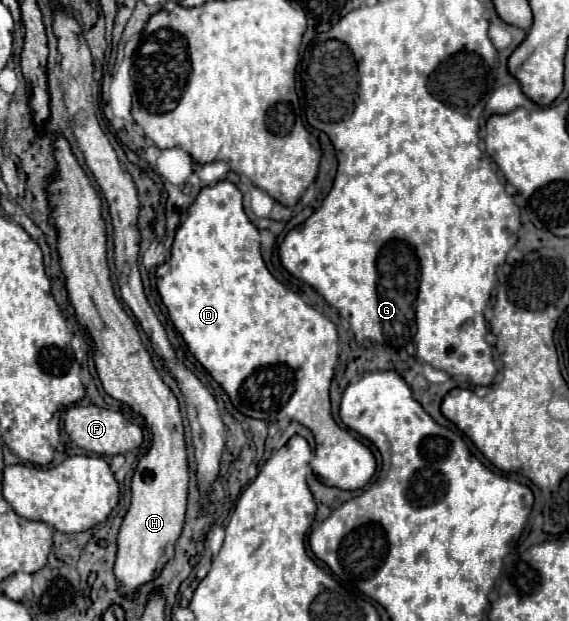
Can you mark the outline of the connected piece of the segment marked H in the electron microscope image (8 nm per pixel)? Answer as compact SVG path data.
M64 135L52 141L56 171L48 177L46 195L50 209L50 225L56 229L56 247L60 269L66 277L66 289L76 317L86 327L94 343L94 365L104 391L130 405L146 419L152 431L152 447L138 461L132 475L132 499L118 533L118 557L114 573L120 579L120 591L134 597L138 587L150 581L164 563L174 555L174 543L180 537L186 513L188 493L188 457L184 443L184 425L178 401L170 387L156 371L134 321L124 313L114 295L110 269L106 261L106 225L102 219L102 203L90 179L76 161Z

